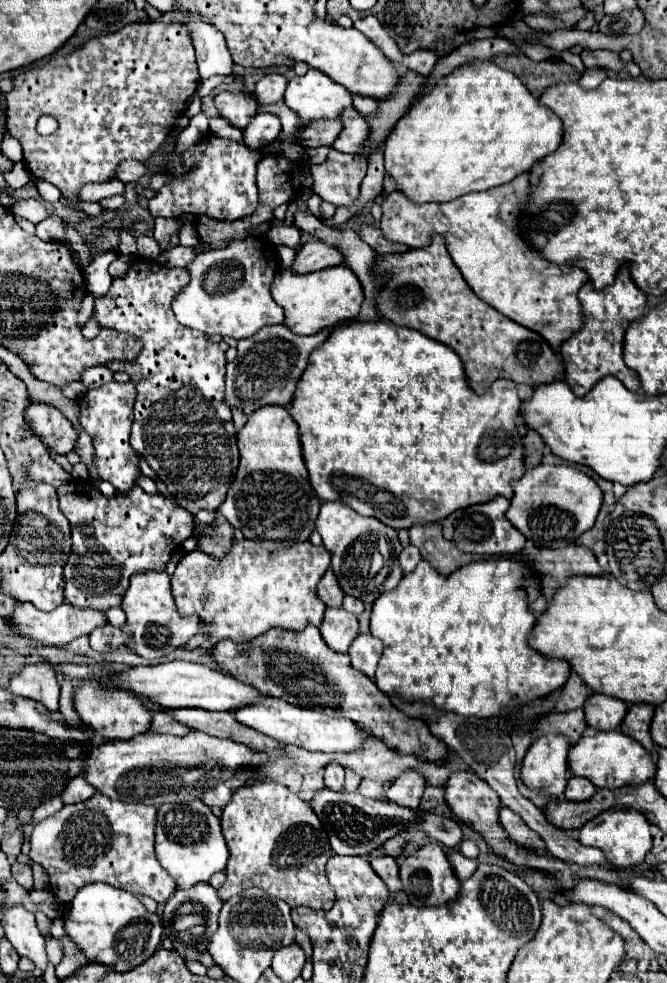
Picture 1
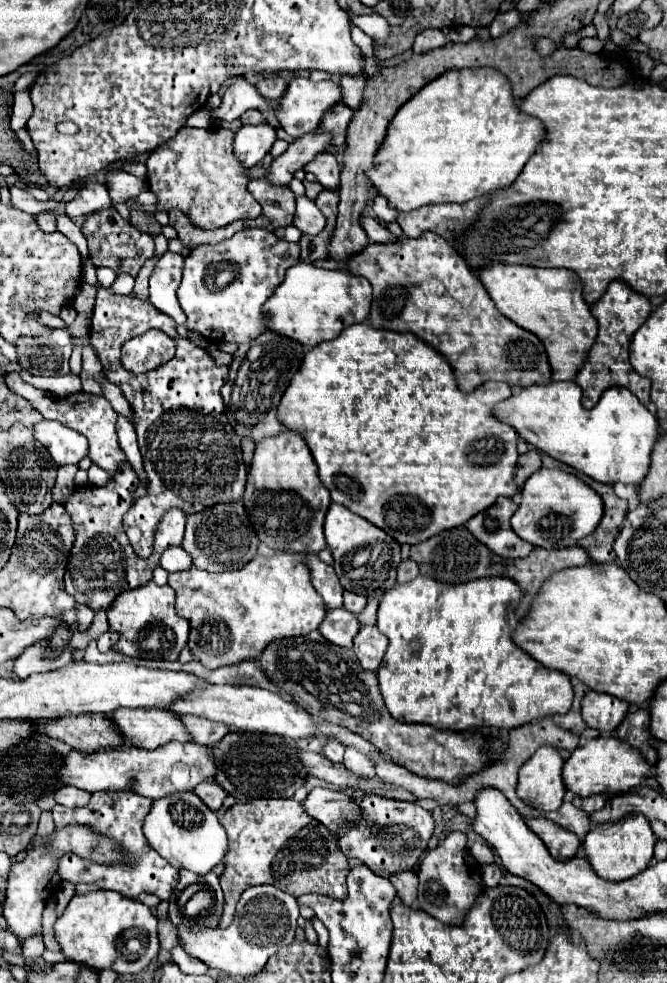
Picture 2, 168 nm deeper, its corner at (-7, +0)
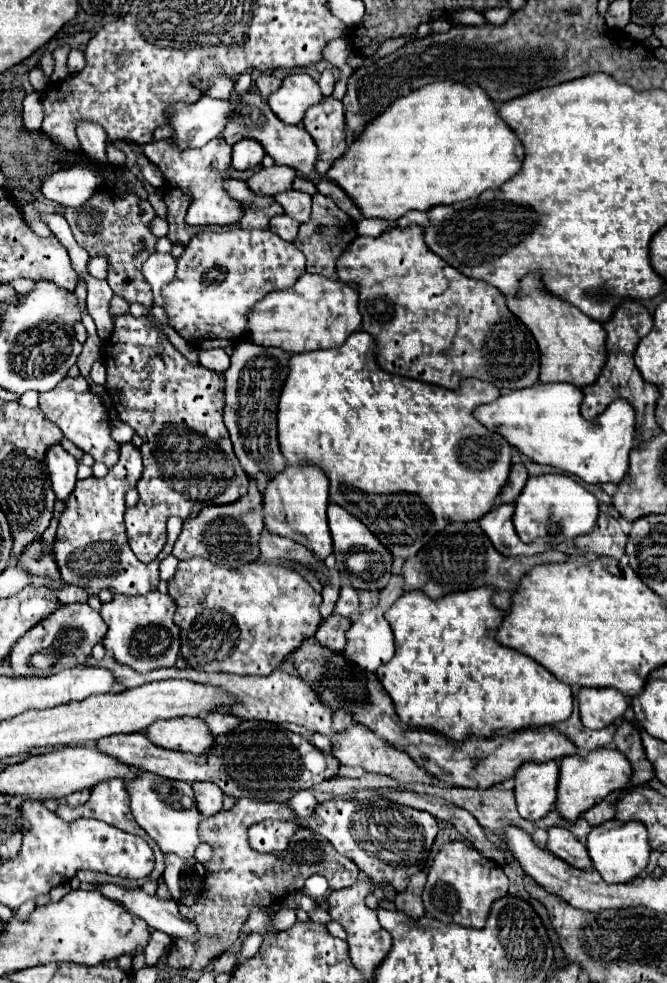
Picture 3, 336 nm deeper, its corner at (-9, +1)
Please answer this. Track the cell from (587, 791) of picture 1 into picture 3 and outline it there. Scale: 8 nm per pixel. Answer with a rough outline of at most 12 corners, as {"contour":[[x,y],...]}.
{"contour":[[604,798],[582,816],[592,826],[614,818],[616,798]]}

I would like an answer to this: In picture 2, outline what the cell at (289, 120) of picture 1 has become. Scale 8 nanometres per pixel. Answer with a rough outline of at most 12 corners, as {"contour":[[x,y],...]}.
{"contour":[[232,77],[218,107],[206,105],[214,123],[234,121],[248,109],[274,111],[244,77]]}

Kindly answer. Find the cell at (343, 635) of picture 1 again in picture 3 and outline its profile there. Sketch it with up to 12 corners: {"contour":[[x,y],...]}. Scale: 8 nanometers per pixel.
{"contour":[[332,614],[314,636],[334,652],[346,648],[350,618]]}

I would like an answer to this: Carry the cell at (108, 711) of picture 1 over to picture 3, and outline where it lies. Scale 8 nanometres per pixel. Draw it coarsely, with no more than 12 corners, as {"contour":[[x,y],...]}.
{"contour":[[156,720],[146,736],[160,748],[206,752],[214,742],[204,720]]}

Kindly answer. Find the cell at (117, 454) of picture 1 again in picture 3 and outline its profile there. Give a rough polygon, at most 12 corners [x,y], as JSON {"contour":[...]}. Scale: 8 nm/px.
{"contour":[[82,376],[40,392],[64,436],[112,468],[120,444]]}

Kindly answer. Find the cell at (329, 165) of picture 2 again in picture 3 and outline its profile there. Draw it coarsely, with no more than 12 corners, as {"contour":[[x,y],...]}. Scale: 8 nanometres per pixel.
{"contour":[[254,92],[238,98],[222,136],[254,138],[276,164],[304,176],[318,160],[312,136]]}

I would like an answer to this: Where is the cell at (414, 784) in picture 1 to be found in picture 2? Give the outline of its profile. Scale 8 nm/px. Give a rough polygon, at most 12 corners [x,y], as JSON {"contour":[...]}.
{"contour":[[356,801],[338,831],[346,857],[390,877],[418,865],[434,833],[418,803]]}

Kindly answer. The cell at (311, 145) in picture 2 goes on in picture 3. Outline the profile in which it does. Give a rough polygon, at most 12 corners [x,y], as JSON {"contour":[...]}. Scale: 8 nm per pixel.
{"contour":[[274,164],[260,168],[248,186],[256,194],[276,196],[292,190],[296,170]]}

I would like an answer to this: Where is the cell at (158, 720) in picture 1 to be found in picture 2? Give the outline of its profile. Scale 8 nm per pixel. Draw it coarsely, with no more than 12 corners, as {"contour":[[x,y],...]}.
{"contour":[[204,717],[180,719],[200,745],[218,743],[230,731]]}

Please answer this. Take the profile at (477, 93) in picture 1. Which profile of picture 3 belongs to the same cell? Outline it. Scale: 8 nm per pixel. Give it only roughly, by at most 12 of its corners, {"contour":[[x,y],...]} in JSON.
{"contour":[[480,86],[372,120],[328,178],[396,222],[496,190],[524,144]]}

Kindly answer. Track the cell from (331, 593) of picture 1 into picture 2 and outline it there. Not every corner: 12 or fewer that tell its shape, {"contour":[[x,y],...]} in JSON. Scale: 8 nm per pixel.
{"contour":[[302,553],[314,589],[328,609],[342,607],[334,569],[314,553]]}

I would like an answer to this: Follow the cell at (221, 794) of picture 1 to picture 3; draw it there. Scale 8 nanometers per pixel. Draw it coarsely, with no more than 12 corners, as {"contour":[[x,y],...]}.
{"contour":[[194,782],[202,816],[222,810],[224,794],[212,782]]}

